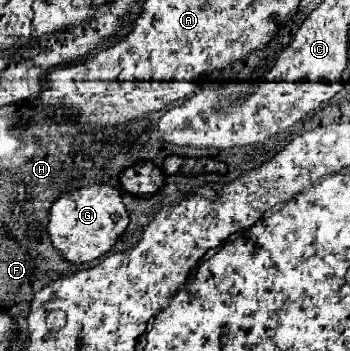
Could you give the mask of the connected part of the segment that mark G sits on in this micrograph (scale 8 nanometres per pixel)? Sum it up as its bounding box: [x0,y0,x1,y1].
[48,184,128,266]

